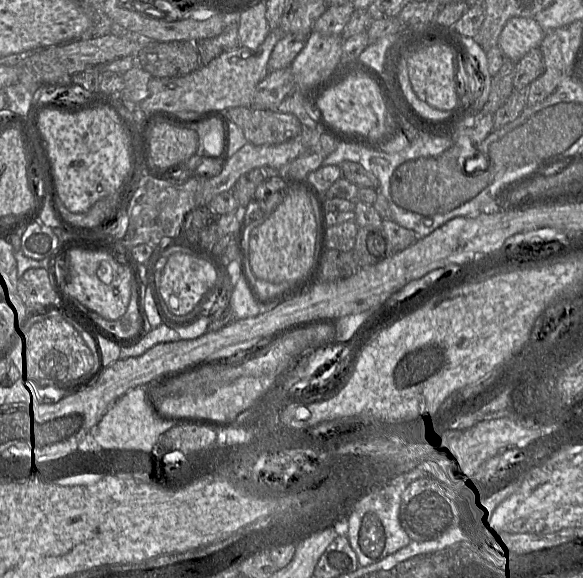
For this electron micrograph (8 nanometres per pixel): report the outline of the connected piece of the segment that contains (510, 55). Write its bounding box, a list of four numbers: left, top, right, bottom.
[498,17,545,63]

